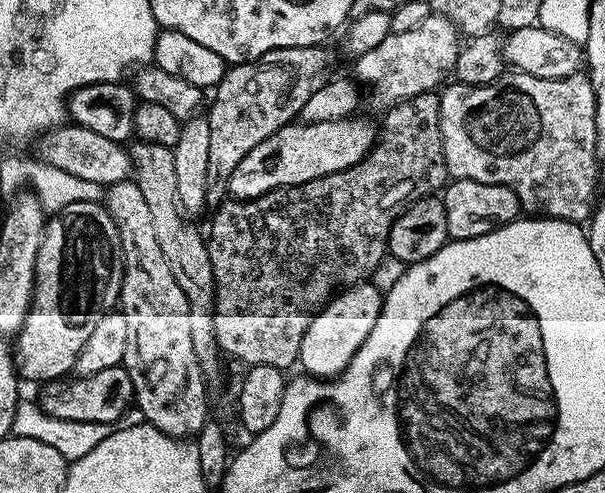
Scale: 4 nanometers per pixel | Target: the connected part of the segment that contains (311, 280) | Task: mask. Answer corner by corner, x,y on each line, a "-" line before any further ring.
432,91
430,93
422,93
421,95
413,95
408,101
401,101
397,105
391,106
390,109
386,110
385,116
387,117
383,121
383,129
378,130
377,136
375,138
375,145
371,148
370,153
366,153
364,157
359,160
357,164
353,167
349,167
345,171
337,171
333,175
325,175
324,177
318,177
317,179
313,179
309,183
301,183
300,185
283,185
279,189
270,189
265,195
261,195
260,197
254,197
253,199
249,199
248,201
236,201
234,199
227,199
222,202
218,206
219,209
215,213
215,218
211,221
211,230
206,230
205,240
207,242
207,250
209,251
209,263
213,263
213,279
215,280
215,308
213,310
215,314
215,318
213,319
213,327
215,328
215,338
217,339
217,343
219,344
220,350
228,358
236,357
239,361
244,361
244,366
250,367
252,365
264,365
265,367
277,367
278,369
282,369
284,371
290,370
289,367
292,364
293,366
299,360
299,352
301,351
301,339
305,335
305,331
309,327
309,323
313,323
313,319
317,316
317,314
325,308
328,301
331,300
332,297
335,296
336,293
348,289
351,285
361,285
364,284
371,276
373,275
373,271
377,271
377,263
381,263
384,257
388,256
387,251
387,236
389,235
389,231
391,230
391,225
395,220
402,215
404,209
407,206
412,205
414,201
419,201
423,197
430,197
432,195
438,194
440,190
444,188
448,184
449,174
447,171
447,164
445,163
445,151
443,150
443,136
441,135
441,103
439,102
439,93

